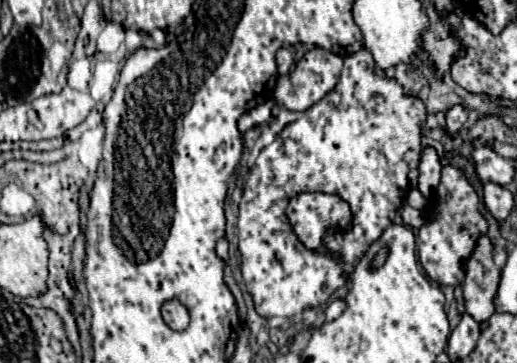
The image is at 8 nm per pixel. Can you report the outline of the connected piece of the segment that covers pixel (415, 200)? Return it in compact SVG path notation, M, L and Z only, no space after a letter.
M412 188L407 194L406 201L408 205L418 210L422 210L424 208L427 200L422 196L418 189Z

